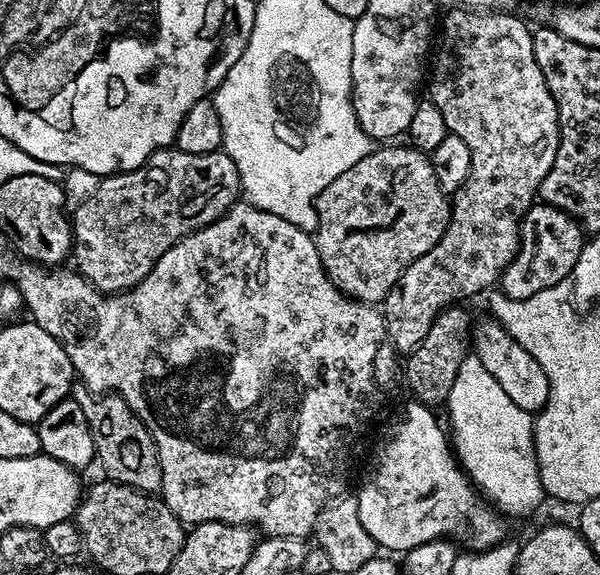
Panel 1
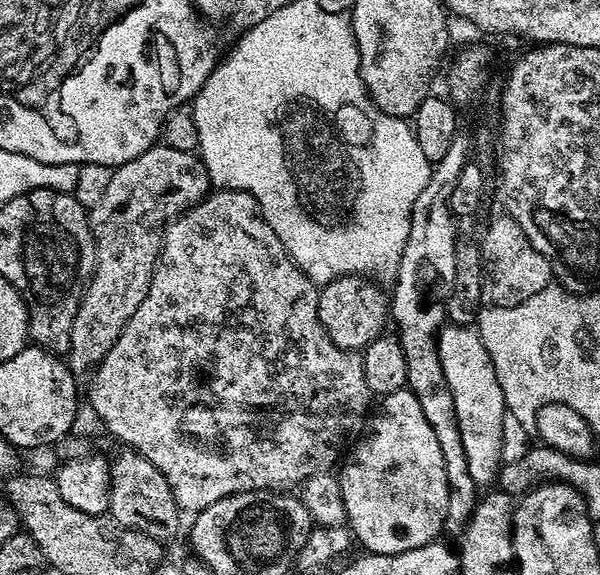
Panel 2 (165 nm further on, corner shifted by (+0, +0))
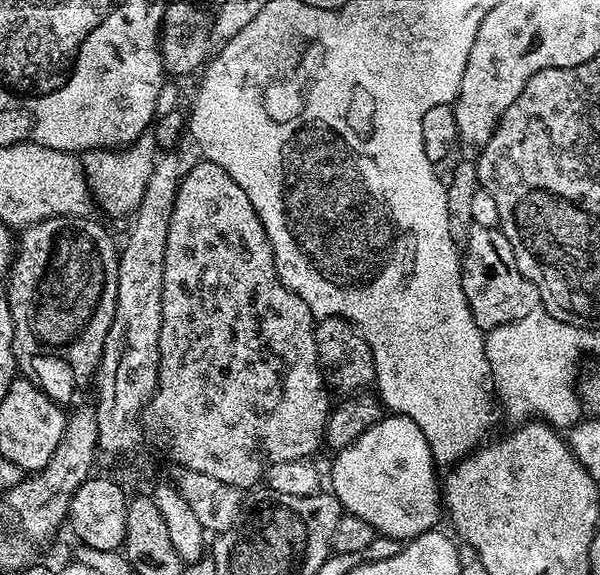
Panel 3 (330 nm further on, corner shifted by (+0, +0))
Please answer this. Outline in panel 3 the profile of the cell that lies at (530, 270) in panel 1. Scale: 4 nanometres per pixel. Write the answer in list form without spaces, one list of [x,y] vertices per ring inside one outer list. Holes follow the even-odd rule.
[[[472,225],[468,239],[462,244],[460,281],[474,322],[482,330],[518,322],[518,318],[526,318],[526,314],[541,307],[538,286],[518,270],[514,246],[510,246],[506,234],[499,227]]]

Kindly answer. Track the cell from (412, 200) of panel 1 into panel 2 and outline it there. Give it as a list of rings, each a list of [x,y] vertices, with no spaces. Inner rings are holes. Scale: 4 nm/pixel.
[[[340,276],[337,280],[323,285],[319,289],[318,318],[330,338],[330,342],[337,344],[345,350],[363,350],[371,340],[385,331],[384,323],[387,325],[390,320],[390,300],[379,283],[373,282],[369,277],[363,276]]]

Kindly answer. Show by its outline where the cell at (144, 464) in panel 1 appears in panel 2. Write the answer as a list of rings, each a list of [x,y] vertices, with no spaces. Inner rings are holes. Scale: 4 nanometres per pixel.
[[[120,450],[116,461],[111,461],[112,485],[108,499],[108,512],[111,519],[124,528],[132,528],[161,542],[172,540],[180,528],[182,509],[176,504],[172,488],[166,478],[141,452]]]

